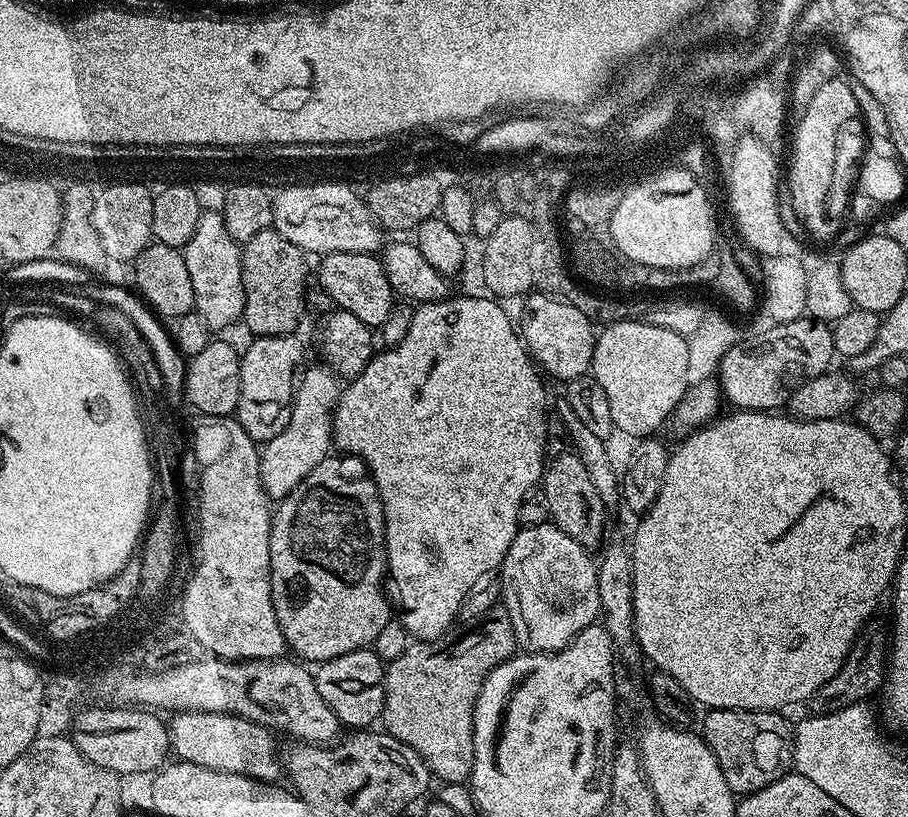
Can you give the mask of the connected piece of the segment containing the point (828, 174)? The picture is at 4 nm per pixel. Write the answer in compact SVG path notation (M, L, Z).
M831 83L822 88L812 101L808 115L802 117L800 130L790 140L792 165L787 165L786 181L799 220L803 216L810 218L810 214L820 208L820 198L824 196L826 186L836 182L838 158L852 160L852 156L840 156L842 146L866 146L864 120L860 116L858 102L854 98L850 83Z

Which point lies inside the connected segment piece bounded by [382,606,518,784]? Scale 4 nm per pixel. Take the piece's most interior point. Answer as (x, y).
(430, 694)

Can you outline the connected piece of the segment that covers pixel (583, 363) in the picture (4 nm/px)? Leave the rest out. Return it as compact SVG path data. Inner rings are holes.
M532 294L524 302L524 317L518 320L518 331L533 361L545 373L548 371L561 382L589 375L598 335L597 329L592 329L594 321L574 306L563 304L550 296Z

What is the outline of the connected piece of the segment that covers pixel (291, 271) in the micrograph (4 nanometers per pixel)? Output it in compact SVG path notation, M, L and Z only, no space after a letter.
M267 228L243 241L242 286L244 314L242 320L257 336L291 336L304 316L304 287L308 284L306 253L294 242L286 242L275 228Z

